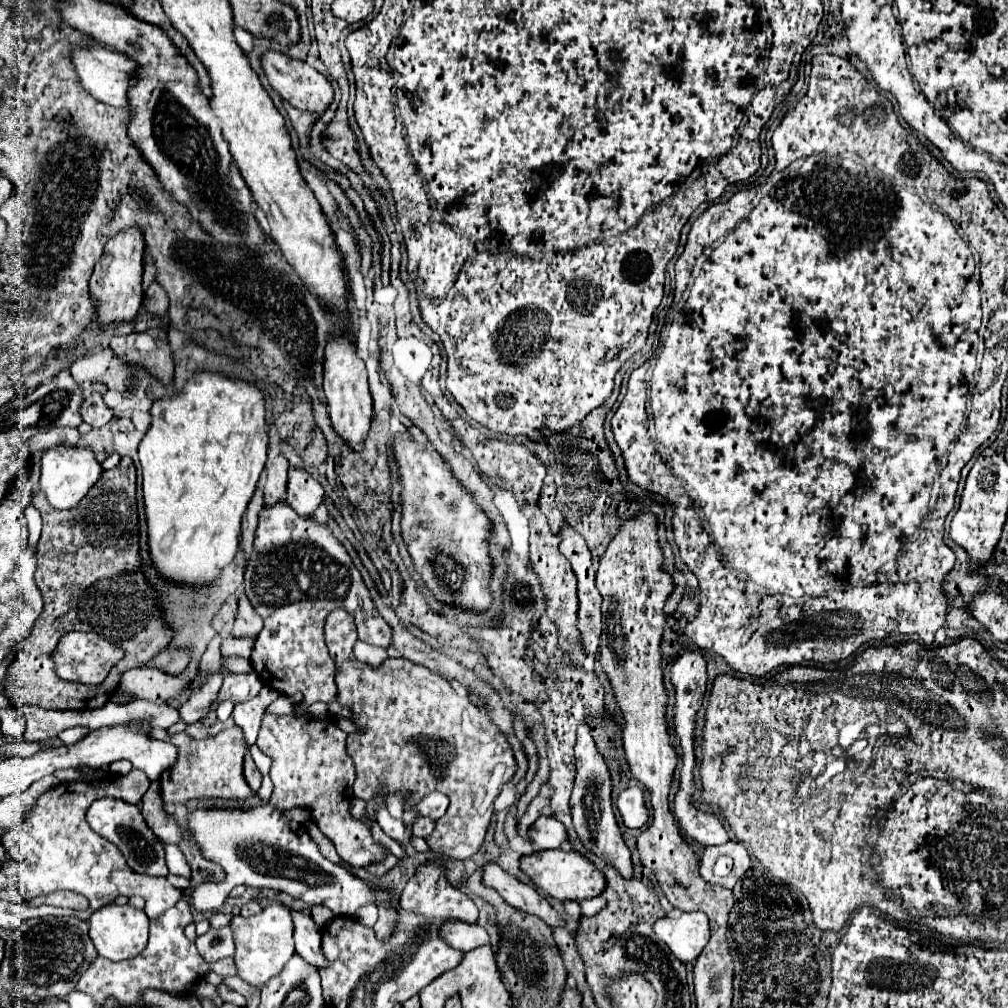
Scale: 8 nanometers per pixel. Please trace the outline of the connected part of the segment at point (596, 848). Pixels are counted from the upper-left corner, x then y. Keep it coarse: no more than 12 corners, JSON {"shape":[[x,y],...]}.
{"shape":[[590,727],[576,739],[570,799],[580,841],[632,875],[612,811],[612,779]]}

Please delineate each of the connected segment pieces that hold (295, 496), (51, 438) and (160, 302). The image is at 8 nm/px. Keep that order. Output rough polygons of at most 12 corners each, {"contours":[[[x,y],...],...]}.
{"contours":[[[304,467],[290,469],[286,501],[312,515],[322,485]],[[54,427],[30,439],[30,449],[50,449],[62,441],[78,443],[78,431]],[[152,281],[146,297],[148,311],[166,315],[168,295]]]}

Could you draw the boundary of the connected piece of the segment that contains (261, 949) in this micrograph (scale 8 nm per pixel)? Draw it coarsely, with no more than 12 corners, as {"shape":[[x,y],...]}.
{"shape":[[290,907],[230,927],[238,975],[258,989],[294,953]]}

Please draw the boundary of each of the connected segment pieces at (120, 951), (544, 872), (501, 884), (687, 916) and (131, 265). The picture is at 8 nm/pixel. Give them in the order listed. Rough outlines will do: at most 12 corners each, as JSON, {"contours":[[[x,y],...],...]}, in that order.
{"contours":[[[132,905],[92,913],[90,939],[112,961],[140,955],[148,917]],[[538,851],[522,871],[558,901],[594,899],[604,875],[576,851]],[[496,863],[484,865],[484,885],[508,905],[562,927],[558,911],[532,885]],[[702,913],[658,919],[654,933],[684,965],[710,939]],[[114,235],[90,295],[100,323],[132,321],[142,305],[144,235]]]}

